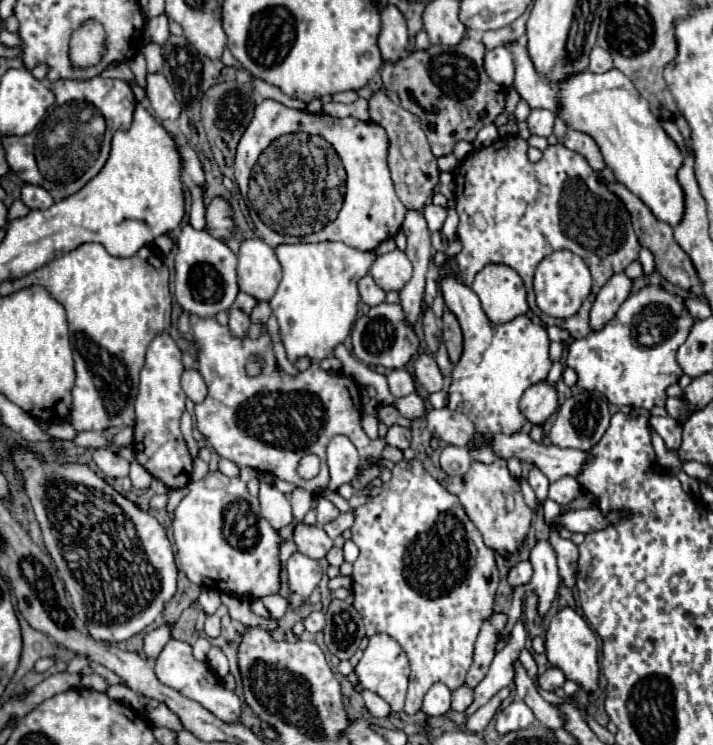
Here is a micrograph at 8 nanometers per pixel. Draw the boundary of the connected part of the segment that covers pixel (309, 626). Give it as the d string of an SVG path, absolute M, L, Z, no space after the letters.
M313 611L311 615L307 615L307 617L303 619L303 625L305 625L307 631L317 633L317 631L321 631L321 629L325 627L325 615L323 615L321 611Z

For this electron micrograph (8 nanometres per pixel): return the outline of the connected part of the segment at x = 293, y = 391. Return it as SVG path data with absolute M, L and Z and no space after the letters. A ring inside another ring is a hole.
M181 313L179 315L179 331L181 335L193 343L195 351L197 351L197 371L201 373L205 385L207 385L207 397L203 399L203 403L195 405L195 417L197 417L197 429L199 433L213 445L213 449L217 451L219 457L231 459L235 461L239 467L253 467L259 473L271 473L279 479L285 479L297 487L303 487L307 491L315 491L315 489L325 489L329 483L329 469L325 463L325 449L327 443L335 437L335 435L347 435L353 445L359 449L361 455L361 467L359 473L355 477L355 481L351 483L355 491L363 489L371 479L379 477L381 469L375 465L375 461L381 457L383 447L387 445L385 439L369 439L361 427L361 389L359 385L341 375L341 373L331 373L319 367L319 363L311 363L307 371L299 373L297 377L291 377L283 371L275 369L275 355L273 355L273 347L271 347L271 339L267 333L261 333L261 337L257 341L245 337L245 339L237 339L231 337L229 327L223 327L217 323L215 317L209 319L201 319L197 315L191 313ZM255 355L261 361L261 373L255 377L247 375L247 359ZM307 453L315 453L321 459L321 471L317 477L305 481L297 475L297 465L299 459Z

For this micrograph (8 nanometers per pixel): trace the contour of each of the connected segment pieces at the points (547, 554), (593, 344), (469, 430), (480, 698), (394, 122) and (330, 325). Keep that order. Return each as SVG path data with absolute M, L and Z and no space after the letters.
M537 541L529 555L529 561L533 565L533 577L525 591L533 591L537 595L537 613L543 617L551 609L561 583L557 571L557 557L551 543Z
M643 287L639 293L631 295L615 313L615 317L597 333L587 335L585 339L573 341L569 345L569 357L567 367L573 367L579 375L577 385L587 391L601 391L609 403L613 405L629 405L639 409L651 409L655 405L665 405L665 389L681 377L683 369L675 361L675 353L679 345L685 343L689 329L693 325L693 317L683 307L683 299L679 295L671 295L663 291L661 287Z
M443 407L443 409L429 409L425 419L427 419L429 431L435 437L443 439L445 443L465 447L475 437L473 423L463 413L451 411L447 407Z
M517 619L513 631L511 631L511 641L505 649L497 651L491 667L489 667L489 673L487 677L475 687L473 695L473 703L465 709L465 715L473 715L481 705L485 705L495 693L499 693L503 687L509 687L513 683L513 661L519 657L519 651L523 649L525 645L525 639L527 639L527 633L525 633L525 627L523 627L523 621Z
M383 91L375 93L369 99L369 117L373 123L381 125L387 131L387 137L391 141L389 145L389 169L391 169L391 177L395 183L395 191L397 197L401 199L401 203L407 209L423 209L427 197L431 197L433 187L439 181L439 169L437 169L437 161L435 155L431 153L431 147L427 143L421 119L413 113L409 113L407 109L403 109L401 105L393 103Z
M339 241L279 245L275 255L283 267L283 279L269 305L279 321L287 359L295 363L299 357L333 357L333 349L347 339L357 317L357 281L369 271L377 255L373 251L361 253Z

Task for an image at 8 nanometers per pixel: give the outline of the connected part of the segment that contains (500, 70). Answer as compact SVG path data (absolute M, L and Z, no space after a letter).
M495 47L495 49L487 51L483 67L485 67L487 75L495 83L499 83L501 87L511 87L513 85L515 67L513 67L513 55L507 47Z

